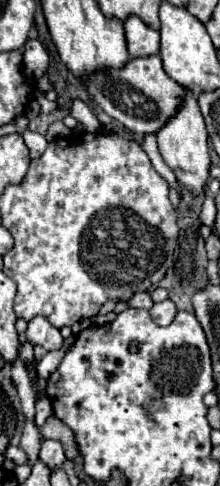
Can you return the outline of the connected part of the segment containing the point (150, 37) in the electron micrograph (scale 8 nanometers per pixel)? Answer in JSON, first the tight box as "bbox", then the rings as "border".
{"bbox":[124,16,160,58],"border":[[[130,16],[124,22],[124,30],[126,30],[128,52],[132,58],[154,56],[160,52],[160,34],[148,28],[138,16]]]}

